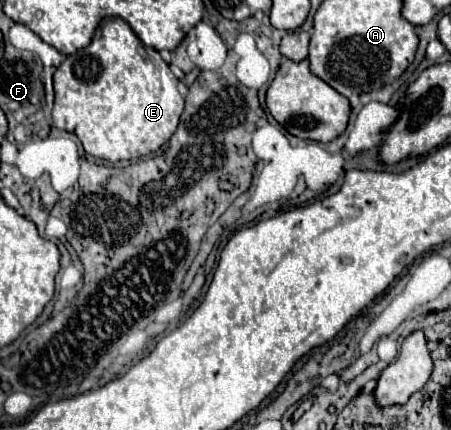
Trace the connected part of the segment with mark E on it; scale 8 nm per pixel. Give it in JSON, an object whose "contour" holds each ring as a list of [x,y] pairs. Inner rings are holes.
{"contour":[[[120,17],[104,19],[96,29],[92,43],[80,49],[74,57],[66,57],[60,63],[53,76],[53,86],[56,91],[52,111],[54,125],[74,133],[88,155],[114,163],[122,159],[138,159],[160,149],[176,131],[184,111],[184,97],[178,91],[178,79],[170,67],[164,63],[158,51],[150,49],[148,53],[130,25]]]}

